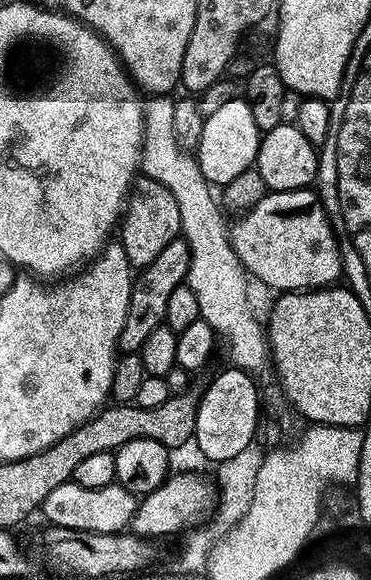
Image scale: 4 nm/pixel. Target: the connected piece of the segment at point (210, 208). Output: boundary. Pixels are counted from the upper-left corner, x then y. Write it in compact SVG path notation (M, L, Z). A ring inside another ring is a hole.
M156 95L144 106L144 151L140 155L143 176L153 177L174 199L180 208L180 231L190 247L190 267L186 284L198 299L200 320L210 323L217 338L228 344L231 364L245 371L257 371L270 361L265 326L256 318L248 302L249 274L232 246L229 226L224 225L225 214L218 204L213 186L202 175L199 160L180 146L174 135L173 98ZM217 205L217 206L216 206ZM221 213L221 214L220 214Z

